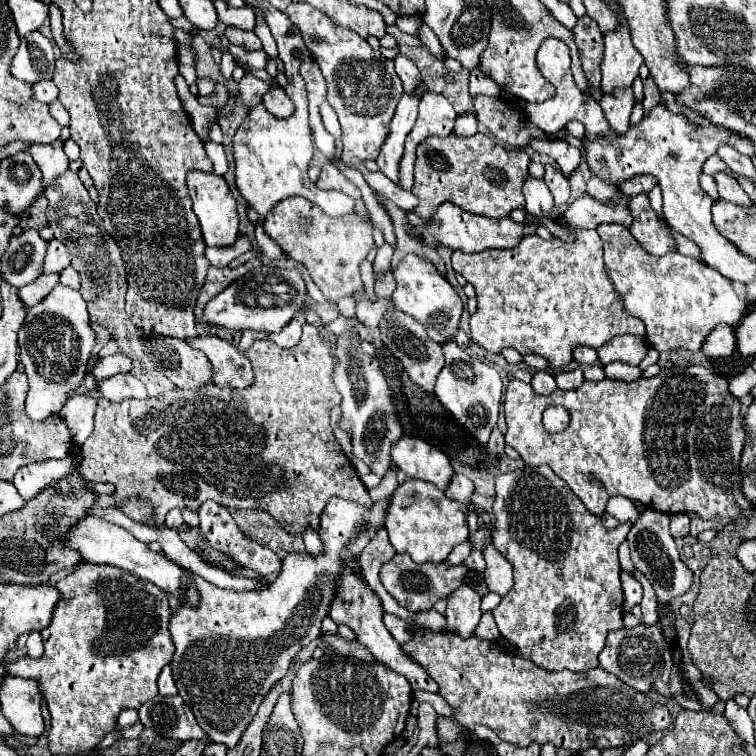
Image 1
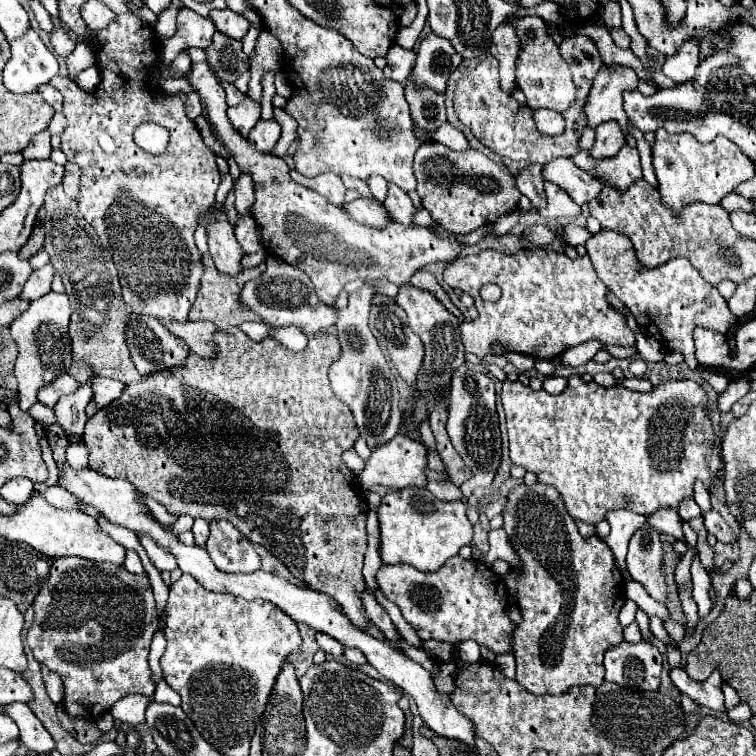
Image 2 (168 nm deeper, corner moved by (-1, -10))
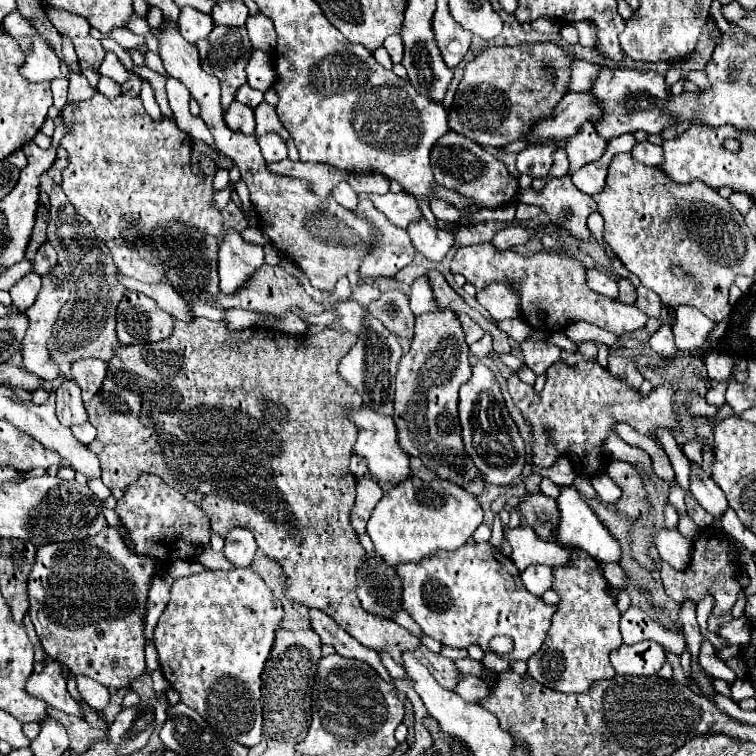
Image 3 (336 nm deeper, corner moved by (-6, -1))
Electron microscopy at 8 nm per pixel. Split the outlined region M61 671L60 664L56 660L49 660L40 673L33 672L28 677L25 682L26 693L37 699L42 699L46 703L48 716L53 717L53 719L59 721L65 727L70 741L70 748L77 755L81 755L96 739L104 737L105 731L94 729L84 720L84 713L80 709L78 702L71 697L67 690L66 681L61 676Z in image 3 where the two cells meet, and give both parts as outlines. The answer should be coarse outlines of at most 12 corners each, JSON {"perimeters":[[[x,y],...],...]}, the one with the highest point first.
{"perimeters":[[[49,660],[25,682],[26,693],[55,710],[84,718],[60,664]],[[48,706],[47,714],[65,727],[70,748],[77,755],[105,731],[84,718]]]}

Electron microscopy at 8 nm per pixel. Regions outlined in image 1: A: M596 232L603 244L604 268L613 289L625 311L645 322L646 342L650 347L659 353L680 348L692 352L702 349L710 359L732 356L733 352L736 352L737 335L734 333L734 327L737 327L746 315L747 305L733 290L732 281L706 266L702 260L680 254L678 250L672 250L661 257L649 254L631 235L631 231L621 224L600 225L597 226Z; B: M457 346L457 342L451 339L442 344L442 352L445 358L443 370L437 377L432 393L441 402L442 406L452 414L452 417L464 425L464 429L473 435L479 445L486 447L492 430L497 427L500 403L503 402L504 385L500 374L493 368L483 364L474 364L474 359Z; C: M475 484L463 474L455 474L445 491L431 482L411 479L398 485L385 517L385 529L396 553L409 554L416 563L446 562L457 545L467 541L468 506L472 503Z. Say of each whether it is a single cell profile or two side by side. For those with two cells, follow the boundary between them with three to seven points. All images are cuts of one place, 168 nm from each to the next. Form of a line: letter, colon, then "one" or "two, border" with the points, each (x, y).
A: two, border (734, 326), (729, 323), (719, 323), (701, 343), (702, 348)
B: one
C: two, border (444, 491), (443, 493), (446, 497), (460, 501), (467, 506)

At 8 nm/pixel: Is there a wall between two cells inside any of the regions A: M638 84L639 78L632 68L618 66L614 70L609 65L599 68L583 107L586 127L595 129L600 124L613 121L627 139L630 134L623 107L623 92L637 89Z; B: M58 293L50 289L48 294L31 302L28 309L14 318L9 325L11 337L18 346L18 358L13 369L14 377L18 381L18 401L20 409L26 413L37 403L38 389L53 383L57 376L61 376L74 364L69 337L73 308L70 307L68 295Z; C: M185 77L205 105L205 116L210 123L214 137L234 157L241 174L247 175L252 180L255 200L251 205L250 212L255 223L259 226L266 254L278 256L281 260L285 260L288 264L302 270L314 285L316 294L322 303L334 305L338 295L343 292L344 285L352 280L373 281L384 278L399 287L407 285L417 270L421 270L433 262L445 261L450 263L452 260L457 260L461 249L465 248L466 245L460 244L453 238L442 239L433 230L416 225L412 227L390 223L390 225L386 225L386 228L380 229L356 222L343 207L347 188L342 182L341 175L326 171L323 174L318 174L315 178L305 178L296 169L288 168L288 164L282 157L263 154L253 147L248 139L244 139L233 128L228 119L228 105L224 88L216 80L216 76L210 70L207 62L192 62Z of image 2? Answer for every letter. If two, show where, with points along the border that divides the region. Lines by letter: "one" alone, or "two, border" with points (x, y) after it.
A: one
B: one
C: two, border (289, 168), (289, 175), (297, 183), (317, 191), (334, 203), (342, 205)

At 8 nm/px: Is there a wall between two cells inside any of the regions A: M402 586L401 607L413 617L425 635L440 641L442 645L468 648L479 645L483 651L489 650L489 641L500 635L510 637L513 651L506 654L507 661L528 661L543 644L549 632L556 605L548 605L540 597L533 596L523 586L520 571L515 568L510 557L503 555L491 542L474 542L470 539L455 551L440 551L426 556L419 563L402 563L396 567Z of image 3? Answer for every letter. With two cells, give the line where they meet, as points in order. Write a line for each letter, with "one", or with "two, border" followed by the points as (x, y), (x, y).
A: one

